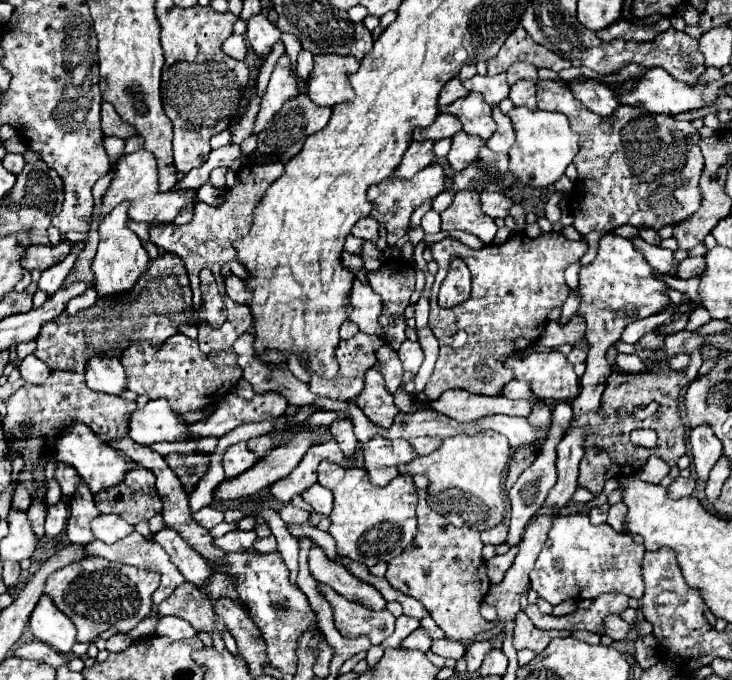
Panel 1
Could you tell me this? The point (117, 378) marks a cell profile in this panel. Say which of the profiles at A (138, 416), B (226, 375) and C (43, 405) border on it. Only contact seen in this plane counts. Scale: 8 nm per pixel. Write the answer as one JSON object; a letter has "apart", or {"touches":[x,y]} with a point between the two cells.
{"A":"apart","B":{"touches":[124,371]},"C":{"touches":[96,390]}}

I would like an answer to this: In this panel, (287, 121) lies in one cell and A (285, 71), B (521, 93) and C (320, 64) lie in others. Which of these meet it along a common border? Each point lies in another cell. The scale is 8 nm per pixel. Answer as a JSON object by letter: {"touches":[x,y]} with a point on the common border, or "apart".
{"A":{"touches":[276,112]},"B":"apart","C":{"touches":[316,104]}}

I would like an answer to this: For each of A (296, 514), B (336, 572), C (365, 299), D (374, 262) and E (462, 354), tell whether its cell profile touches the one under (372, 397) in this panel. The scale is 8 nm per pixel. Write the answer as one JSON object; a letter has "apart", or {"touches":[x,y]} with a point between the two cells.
{"A":"apart","B":"apart","C":"apart","D":"apart","E":"apart"}

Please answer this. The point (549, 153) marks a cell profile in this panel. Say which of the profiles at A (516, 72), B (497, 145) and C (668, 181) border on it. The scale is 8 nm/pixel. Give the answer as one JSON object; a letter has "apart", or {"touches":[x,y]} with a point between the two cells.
{"A":"apart","B":{"touches":[513,132]},"C":{"touches":[569,126]}}

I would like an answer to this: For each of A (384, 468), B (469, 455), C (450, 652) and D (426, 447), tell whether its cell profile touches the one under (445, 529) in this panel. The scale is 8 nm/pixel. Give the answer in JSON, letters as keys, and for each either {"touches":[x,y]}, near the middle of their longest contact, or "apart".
{"A":"apart","B":{"touches":[449,521]},"C":{"touches":[456,640]},"D":"apart"}

